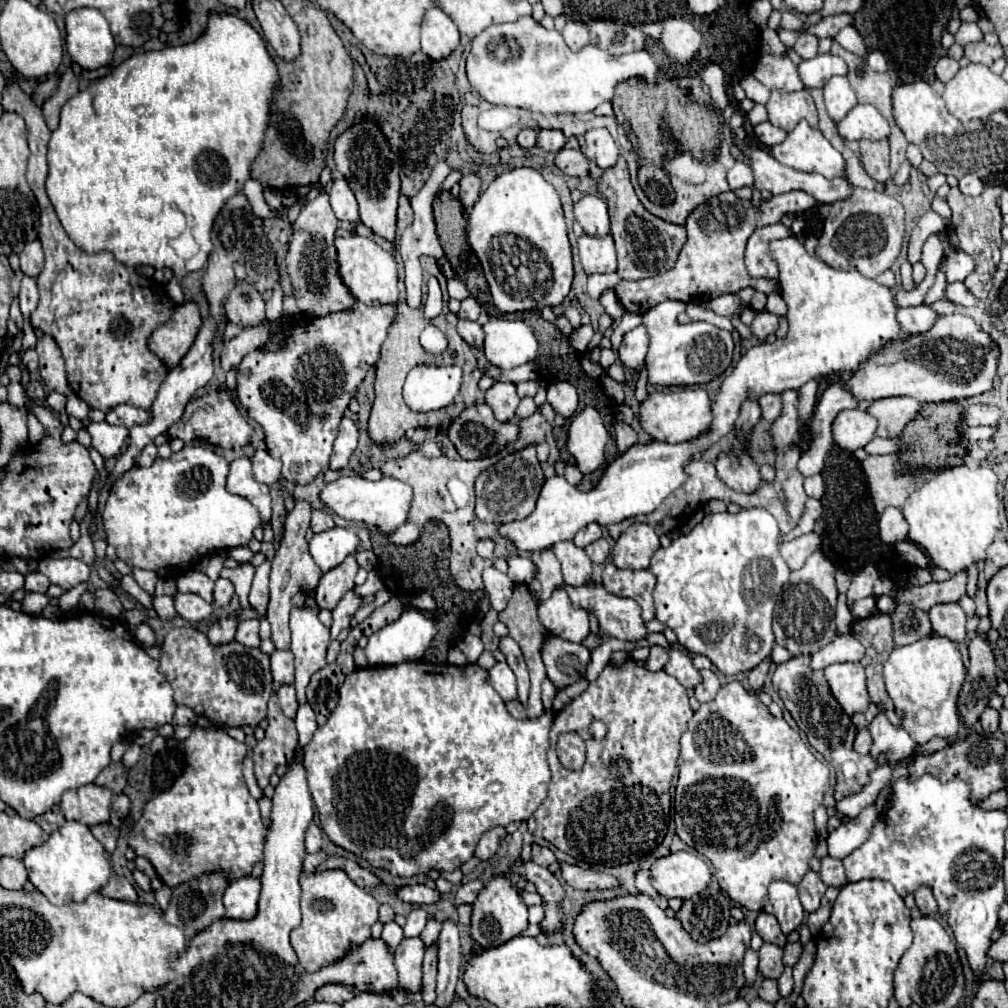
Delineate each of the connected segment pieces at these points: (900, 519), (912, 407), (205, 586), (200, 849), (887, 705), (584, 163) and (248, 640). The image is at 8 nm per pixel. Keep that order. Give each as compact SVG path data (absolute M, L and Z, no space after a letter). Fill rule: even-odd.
M886 508L878 520L880 538L886 544L894 544L908 538L908 522L900 508Z
M908 396L880 398L868 408L868 412L880 422L876 430L876 436L880 438L900 438L906 422L912 422L918 410L922 410L922 402Z
M198 570L182 574L176 584L178 584L180 592L192 592L192 594L202 596L210 604L214 602L214 582L206 574L202 574Z
M194 728L192 734L180 744L180 748L186 754L188 766L168 790L148 800L140 820L130 830L130 848L136 852L136 856L148 858L162 882L170 888L212 870L226 870L232 880L248 876L254 864L262 860L264 848L264 826L260 820L258 800L252 798L252 794L248 792L242 774L242 760L246 756L248 746L244 742L234 740L224 730Z
M874 614L866 620L858 620L852 626L854 638L866 646L866 656L862 658L862 666L868 678L868 692L870 700L884 710L894 710L894 702L890 700L884 678L882 678L882 664L888 660L894 642L892 642L892 620L890 614Z
M562 148L556 156L556 164L558 168L568 174L568 176L576 176L576 178L584 178L590 174L590 162L588 158L580 152L580 150L570 150L570 148Z
M258 618L240 622L240 626L238 626L238 630L236 630L236 642L244 644L244 646L248 646L248 648L256 648L256 646L260 646L258 626L260 626L260 620L258 620Z

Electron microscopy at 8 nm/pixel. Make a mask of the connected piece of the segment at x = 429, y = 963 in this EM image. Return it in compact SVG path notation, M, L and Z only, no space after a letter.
M438 942L428 946L426 956L424 956L424 980L422 980L422 992L424 992L424 1002L432 1004L436 994L436 972L438 972Z

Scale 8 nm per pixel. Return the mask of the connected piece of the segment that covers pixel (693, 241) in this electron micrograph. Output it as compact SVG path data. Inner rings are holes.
M802 190L776 194L754 206L752 200L742 200L734 192L722 192L690 212L686 218L686 246L682 246L678 262L672 270L646 280L622 280L616 286L616 296L628 312L646 314L652 306L664 300L680 300L686 304L702 304L724 294L736 294L742 288L754 288L764 294L776 290L774 280L750 278L744 266L744 248L756 228L780 222L784 214L798 214L814 206L814 198Z

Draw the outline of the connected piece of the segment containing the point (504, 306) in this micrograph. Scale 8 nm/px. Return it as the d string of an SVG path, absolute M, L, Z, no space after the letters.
M514 168L494 178L494 182L482 192L478 202L472 206L468 214L466 234L468 244L472 246L484 268L492 302L500 312L542 310L546 306L556 308L570 294L570 286L574 280L574 264L564 210L556 188L546 182L536 168Z

